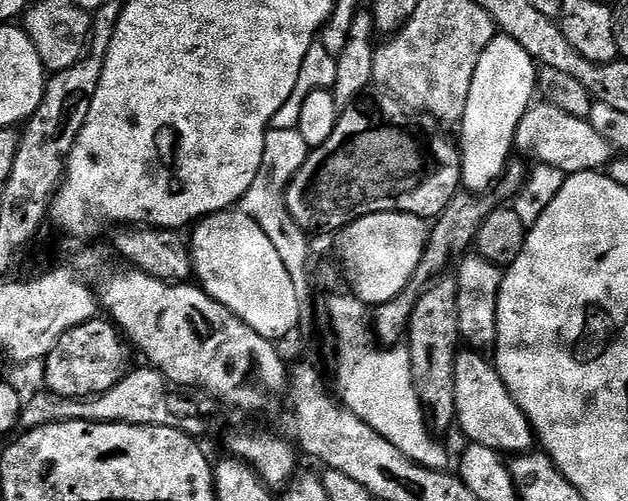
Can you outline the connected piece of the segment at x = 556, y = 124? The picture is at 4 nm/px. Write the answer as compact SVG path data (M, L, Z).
M549 102L535 103L526 111L514 131L513 147L517 151L519 148L523 157L534 155L538 164L556 166L556 170L567 174L597 172L612 159L612 145L590 125L589 119L568 114Z

